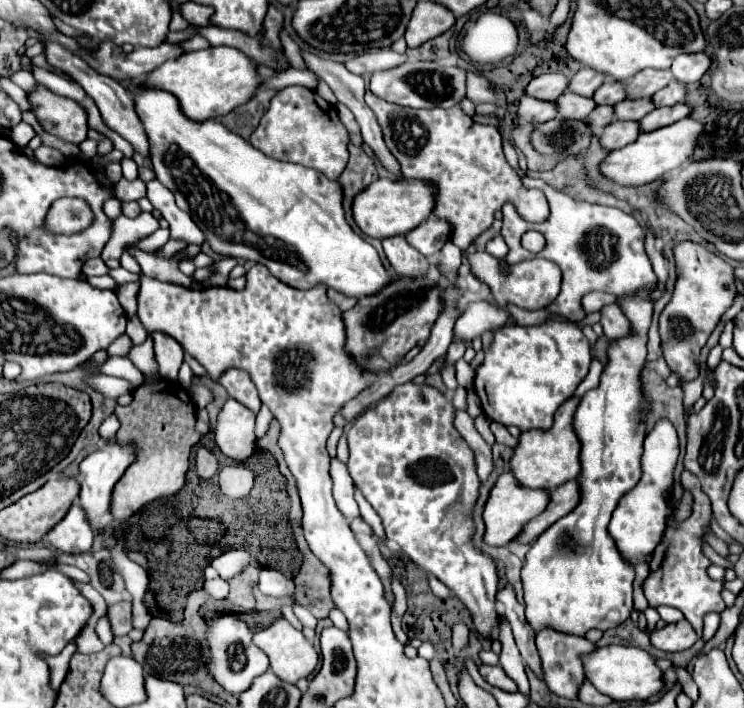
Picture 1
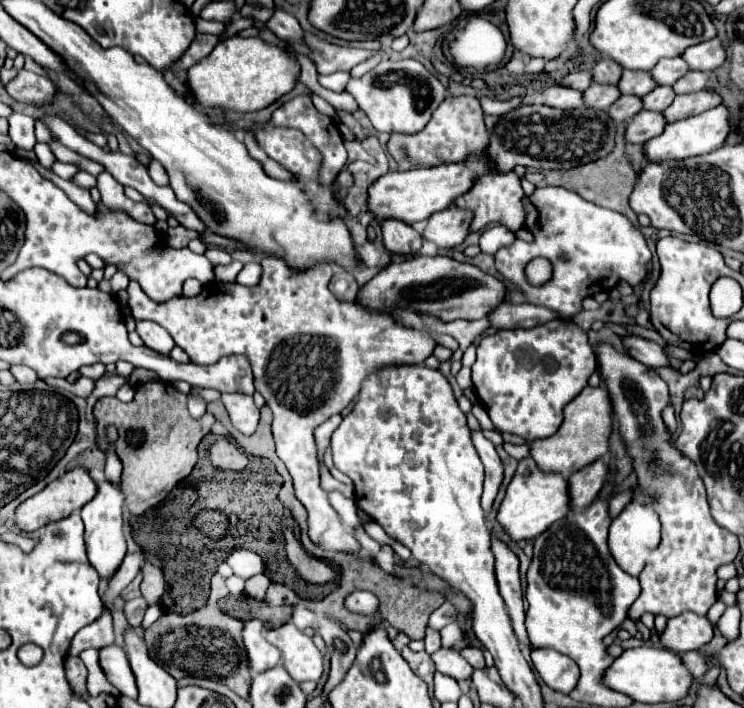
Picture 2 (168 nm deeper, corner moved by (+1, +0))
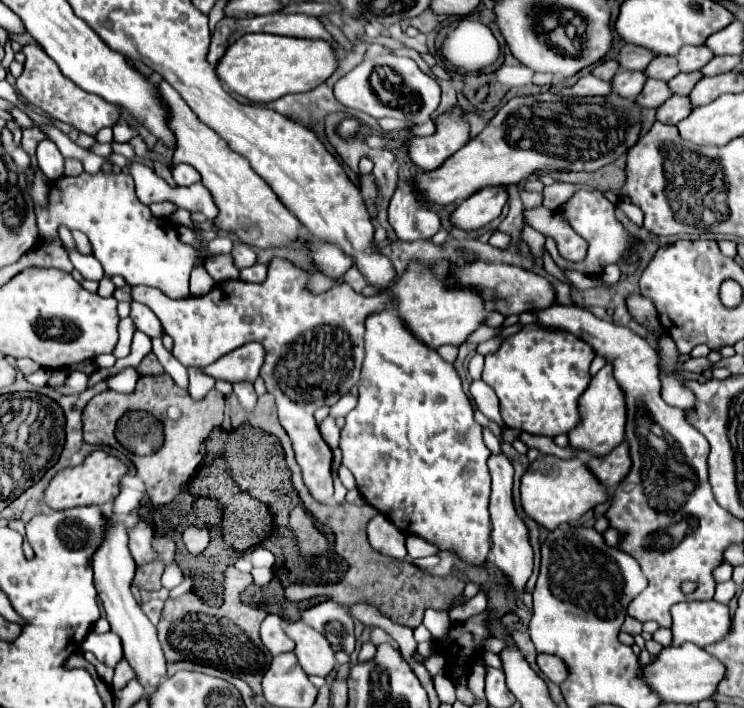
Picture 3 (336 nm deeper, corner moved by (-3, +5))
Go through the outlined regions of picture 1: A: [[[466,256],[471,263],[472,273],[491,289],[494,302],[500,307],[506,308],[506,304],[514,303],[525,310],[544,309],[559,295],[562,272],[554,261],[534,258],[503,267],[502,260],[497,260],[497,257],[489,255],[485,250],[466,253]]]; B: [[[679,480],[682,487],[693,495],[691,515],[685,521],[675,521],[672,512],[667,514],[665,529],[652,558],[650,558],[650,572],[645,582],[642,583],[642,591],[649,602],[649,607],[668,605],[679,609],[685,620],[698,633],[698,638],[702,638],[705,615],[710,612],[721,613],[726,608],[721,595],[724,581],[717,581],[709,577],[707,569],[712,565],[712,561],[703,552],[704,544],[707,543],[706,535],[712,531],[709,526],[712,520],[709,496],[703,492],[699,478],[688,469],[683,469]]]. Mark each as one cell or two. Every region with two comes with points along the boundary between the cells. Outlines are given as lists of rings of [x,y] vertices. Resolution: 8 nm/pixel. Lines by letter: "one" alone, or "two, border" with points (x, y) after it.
A: one
B: one

